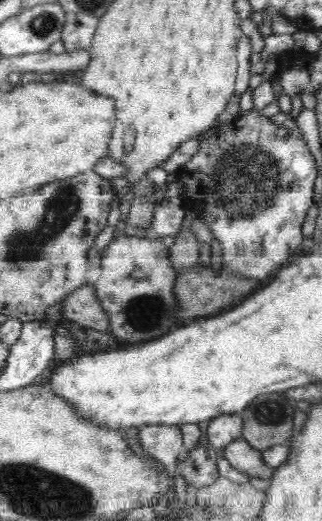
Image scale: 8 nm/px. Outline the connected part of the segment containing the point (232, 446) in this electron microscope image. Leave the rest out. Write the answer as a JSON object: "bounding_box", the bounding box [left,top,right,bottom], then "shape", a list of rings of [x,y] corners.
{"bounding_box":[222,438,275,480],"shape":[[[242,438],[231,441],[226,447],[223,447],[222,454],[233,468],[250,477],[259,477],[265,480],[273,476],[275,468],[264,463],[262,451],[253,448]]]}

